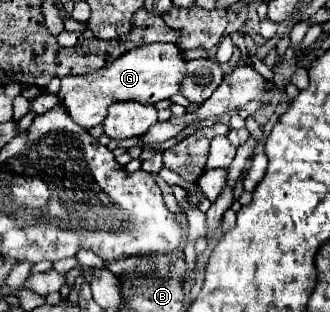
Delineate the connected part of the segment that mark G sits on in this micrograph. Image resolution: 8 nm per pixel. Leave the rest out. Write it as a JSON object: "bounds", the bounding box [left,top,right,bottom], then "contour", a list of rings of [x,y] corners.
{"bounds":[59,43,187,129],"contour":[[[151,43],[135,47],[111,65],[89,73],[87,77],[63,77],[59,99],[71,113],[73,121],[85,129],[91,129],[103,123],[107,109],[115,101],[139,101],[145,105],[153,105],[161,99],[169,99],[171,95],[181,91],[183,77],[187,75],[187,59],[179,53],[179,47],[173,43]]]}

